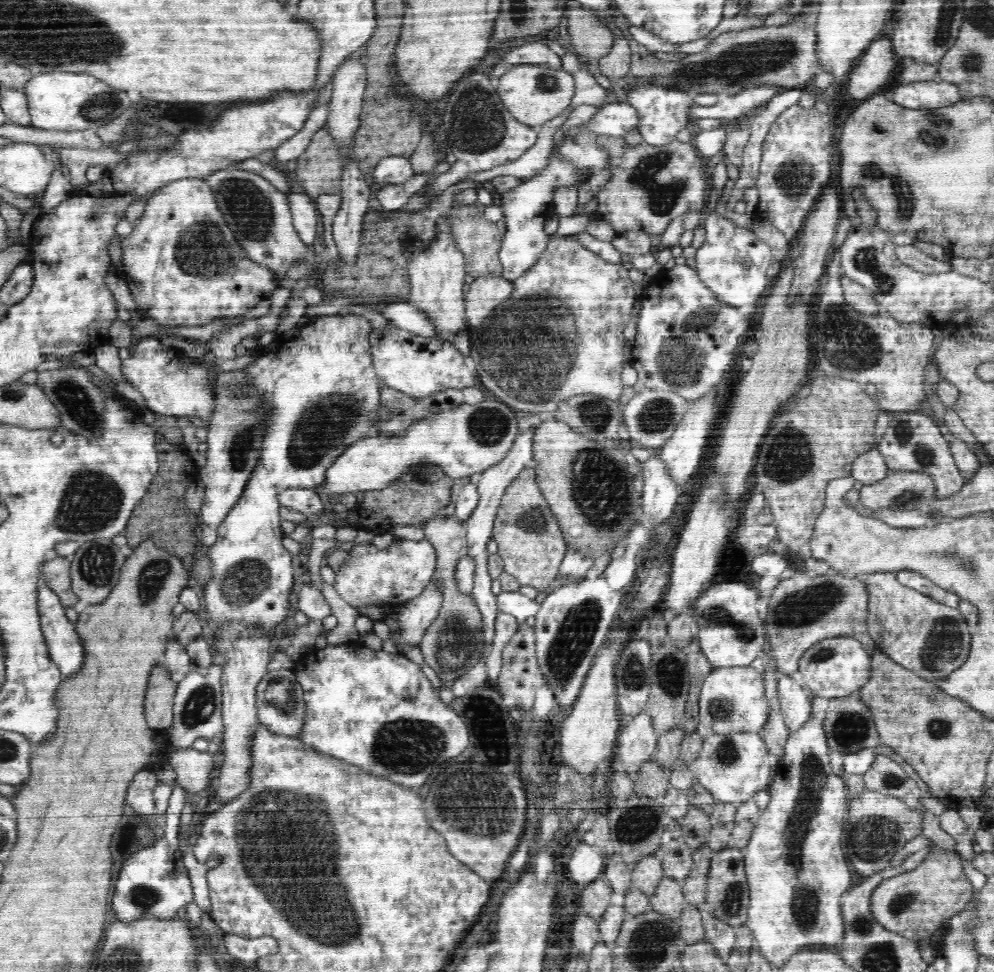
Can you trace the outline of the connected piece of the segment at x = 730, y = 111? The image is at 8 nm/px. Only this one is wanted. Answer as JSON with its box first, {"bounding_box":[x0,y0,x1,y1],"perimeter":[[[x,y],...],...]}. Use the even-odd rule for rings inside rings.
{"bounding_box":[687,84,783,122],"perimeter":[[[764,84],[764,86],[750,86],[748,90],[742,90],[741,94],[735,96],[723,96],[713,106],[700,106],[693,103],[687,119],[700,120],[700,118],[728,118],[731,122],[737,121],[742,115],[760,110],[772,97],[783,89],[775,84]]]}

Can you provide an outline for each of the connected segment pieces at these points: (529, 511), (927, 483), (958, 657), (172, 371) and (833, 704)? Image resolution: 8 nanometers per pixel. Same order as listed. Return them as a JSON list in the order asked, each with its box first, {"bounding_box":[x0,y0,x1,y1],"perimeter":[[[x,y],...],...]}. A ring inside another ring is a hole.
[{"bounding_box":[491,465,567,592],"perimeter":[[[529,465],[506,488],[505,493],[501,497],[500,506],[497,508],[491,538],[494,538],[499,546],[497,554],[504,561],[503,570],[511,574],[521,586],[532,586],[538,592],[546,590],[560,575],[558,568],[560,568],[560,563],[563,562],[567,553],[564,536],[560,536],[560,534],[561,530],[557,526],[556,519],[552,516],[552,509],[548,506],[548,501],[543,497],[535,481],[535,469],[532,465]]]},{"bounding_box":[857,470,935,513],"perimeter":[[[889,470],[882,480],[860,488],[857,504],[867,513],[876,508],[913,511],[935,496],[934,480],[927,473]]]},{"bounding_box":[861,572,975,682],"perimeter":[[[894,572],[869,573],[861,578],[861,582],[868,591],[868,633],[882,653],[890,656],[896,664],[904,665],[904,668],[932,682],[946,678],[964,664],[971,651],[971,634],[975,629],[967,623],[958,608],[904,586]]]},{"bounding_box":[121,337,215,422],"perimeter":[[[158,337],[139,338],[136,346],[130,347],[130,358],[124,360],[121,372],[138,388],[146,400],[146,405],[156,414],[163,416],[199,417],[204,422],[211,420],[215,411],[212,390],[208,378],[214,374],[214,366],[198,368],[190,362],[184,352],[161,344]]]},{"bounding_box":[823,694,881,753],"perimeter":[[[851,694],[839,699],[829,699],[823,729],[827,733],[829,752],[854,753],[881,744],[880,735],[877,734],[877,727],[874,726],[868,706],[865,706],[860,698],[856,699]]]}]

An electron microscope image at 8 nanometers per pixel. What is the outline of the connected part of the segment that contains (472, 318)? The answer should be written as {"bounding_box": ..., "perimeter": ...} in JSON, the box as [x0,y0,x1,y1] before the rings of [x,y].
{"bounding_box":[465,276,514,328],"perimeter":[[[500,276],[476,278],[465,295],[465,319],[468,328],[478,327],[514,291],[514,282]]]}

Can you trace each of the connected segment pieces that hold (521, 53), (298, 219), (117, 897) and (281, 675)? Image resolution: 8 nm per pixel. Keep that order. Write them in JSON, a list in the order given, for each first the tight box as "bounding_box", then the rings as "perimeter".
[{"bounding_box":[501,40,562,69],"perimeter":[[[546,40],[529,42],[506,50],[501,60],[507,66],[518,64],[546,64],[550,68],[559,69],[562,57],[558,56]]]},{"bounding_box":[288,192,318,244],"perimeter":[[[290,192],[288,195],[288,204],[293,216],[293,224],[296,232],[299,233],[300,240],[304,244],[318,243],[316,235],[316,224],[318,224],[317,205],[310,199],[310,195]]]},{"bounding_box":[112,787,194,924],"perimeter":[[[181,787],[173,788],[167,806],[167,824],[162,840],[132,854],[122,865],[114,888],[114,898],[112,898],[113,917],[120,919],[120,922],[128,924],[144,916],[170,920],[176,916],[180,908],[186,908],[188,904],[194,902],[193,889],[179,847],[178,834],[181,814],[188,800],[187,794]]]},{"bounding_box":[256,670,307,737],"perimeter":[[[268,670],[258,683],[256,702],[258,720],[264,725],[265,730],[268,730],[269,734],[296,737],[302,732],[303,724],[306,720],[307,703],[303,699],[302,685],[299,683],[292,670]]]}]

